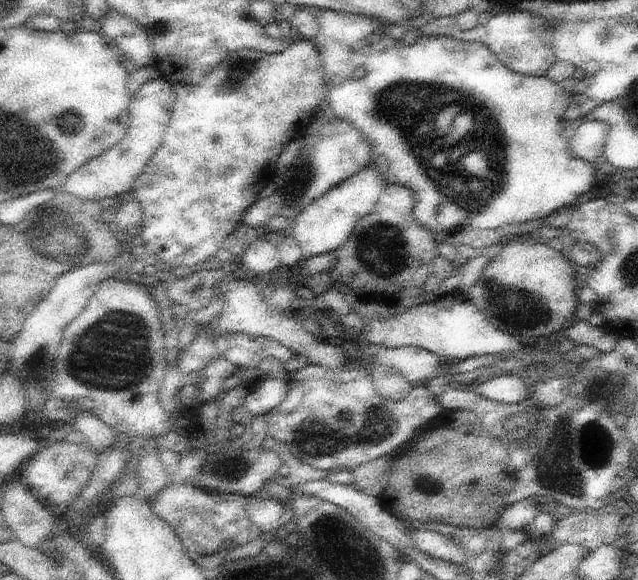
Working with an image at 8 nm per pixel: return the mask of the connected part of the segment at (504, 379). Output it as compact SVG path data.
M507 373L499 374L489 380L484 379L475 390L486 399L500 401L500 403L508 405L524 401L530 393L526 382L522 381L522 377Z

